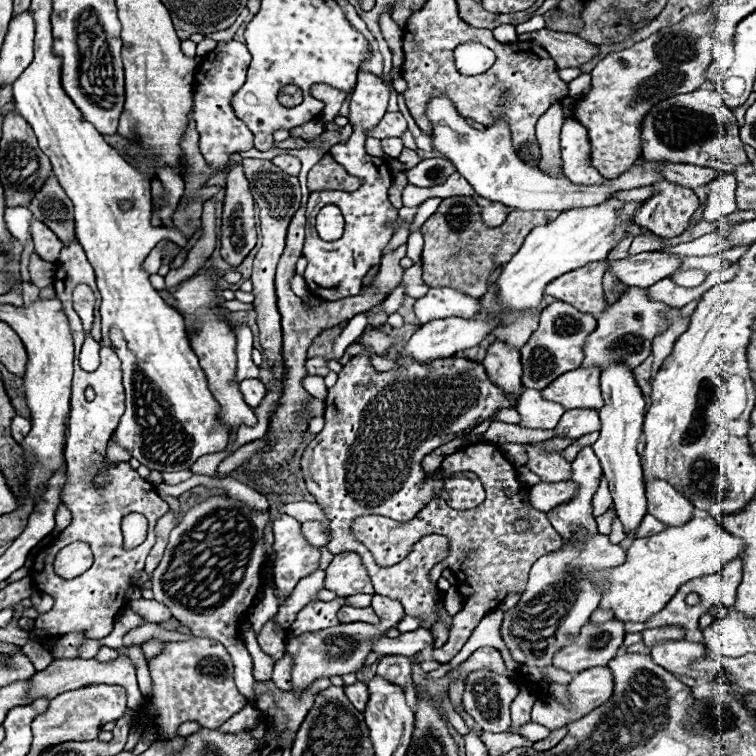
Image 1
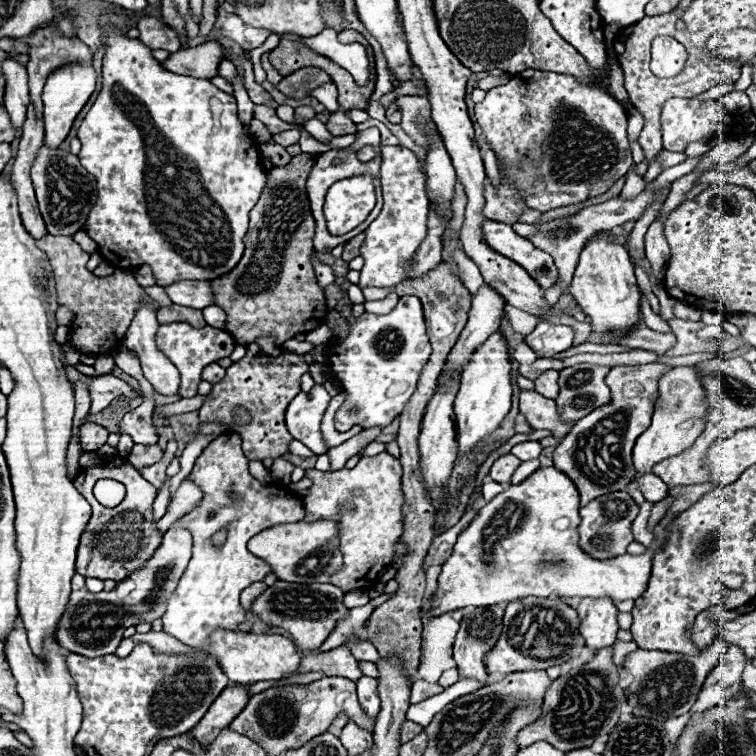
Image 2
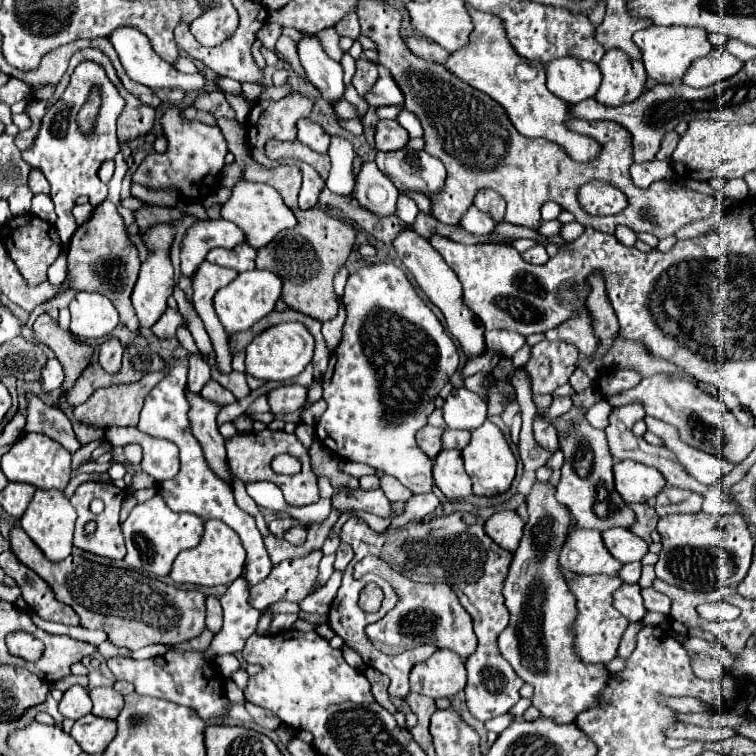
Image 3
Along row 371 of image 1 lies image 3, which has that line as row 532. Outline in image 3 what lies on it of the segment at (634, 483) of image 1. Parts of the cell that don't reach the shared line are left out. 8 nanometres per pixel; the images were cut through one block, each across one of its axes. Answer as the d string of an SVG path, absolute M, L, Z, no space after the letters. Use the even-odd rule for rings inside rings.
M610 528L602 532L602 540L608 552L622 564L642 560L644 554L648 552L648 544L626 528Z

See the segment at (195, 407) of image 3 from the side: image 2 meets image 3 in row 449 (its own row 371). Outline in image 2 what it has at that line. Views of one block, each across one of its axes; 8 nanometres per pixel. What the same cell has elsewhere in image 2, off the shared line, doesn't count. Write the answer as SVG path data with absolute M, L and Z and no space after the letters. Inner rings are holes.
M214 362L214 364L210 364L210 366L206 366L206 368L202 370L202 380L210 382L210 384L216 384L216 382L220 382L220 380L224 378L224 372L226 372L226 370Z

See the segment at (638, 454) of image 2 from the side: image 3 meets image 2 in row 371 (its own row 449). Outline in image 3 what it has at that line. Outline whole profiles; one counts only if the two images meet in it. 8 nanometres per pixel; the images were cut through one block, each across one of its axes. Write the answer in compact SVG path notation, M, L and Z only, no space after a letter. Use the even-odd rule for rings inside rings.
M646 416L644 422L646 422L648 432L654 432L656 436L660 436L664 440L664 446L670 448L678 456L678 460L684 464L686 472L692 474L698 482L716 484L734 470L734 466L736 466L734 462L730 462L722 456L706 454L702 450L696 450L696 448L684 444L678 438L678 432L670 424L664 424L662 420L656 420L652 416Z

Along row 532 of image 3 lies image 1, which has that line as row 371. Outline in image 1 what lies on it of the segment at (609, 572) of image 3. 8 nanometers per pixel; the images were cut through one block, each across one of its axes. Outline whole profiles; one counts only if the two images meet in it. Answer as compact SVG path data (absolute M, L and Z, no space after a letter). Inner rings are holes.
M576 368L560 378L556 378L548 388L542 390L546 400L562 404L566 410L574 408L594 408L600 410L604 406L600 392L600 368Z

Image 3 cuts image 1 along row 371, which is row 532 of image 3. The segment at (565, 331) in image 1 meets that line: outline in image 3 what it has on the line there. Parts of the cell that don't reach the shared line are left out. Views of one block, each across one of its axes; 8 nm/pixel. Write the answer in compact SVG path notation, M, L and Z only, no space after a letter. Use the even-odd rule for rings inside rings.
M548 480L534 482L526 504L528 522L524 526L524 536L504 580L510 622L498 636L498 646L514 672L534 686L532 706L536 706L544 718L574 722L578 712L602 704L602 692L606 690L606 684L610 684L614 672L604 664L582 662L574 648L576 634L572 624L578 616L576 600L558 566L558 552L562 544L566 544L570 530L576 526L574 520L570 520L570 512L554 500L554 484Z

